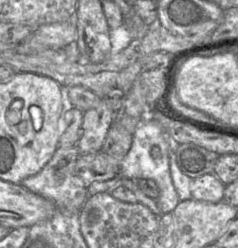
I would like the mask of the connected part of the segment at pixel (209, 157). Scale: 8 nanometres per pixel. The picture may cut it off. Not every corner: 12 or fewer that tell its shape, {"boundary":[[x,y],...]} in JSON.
{"boundary":[[192,143],[176,150],[190,179],[214,172],[219,155]]}

